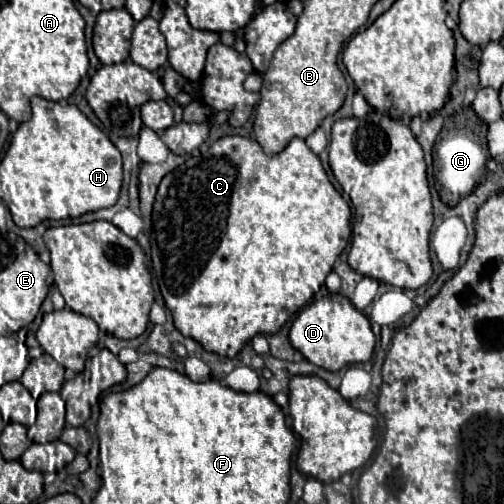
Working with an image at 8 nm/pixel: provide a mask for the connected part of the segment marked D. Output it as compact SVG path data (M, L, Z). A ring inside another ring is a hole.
M339 293L309 303L293 321L289 341L309 363L327 371L341 371L349 365L365 363L371 359L375 349L375 335L371 331L369 319Z

